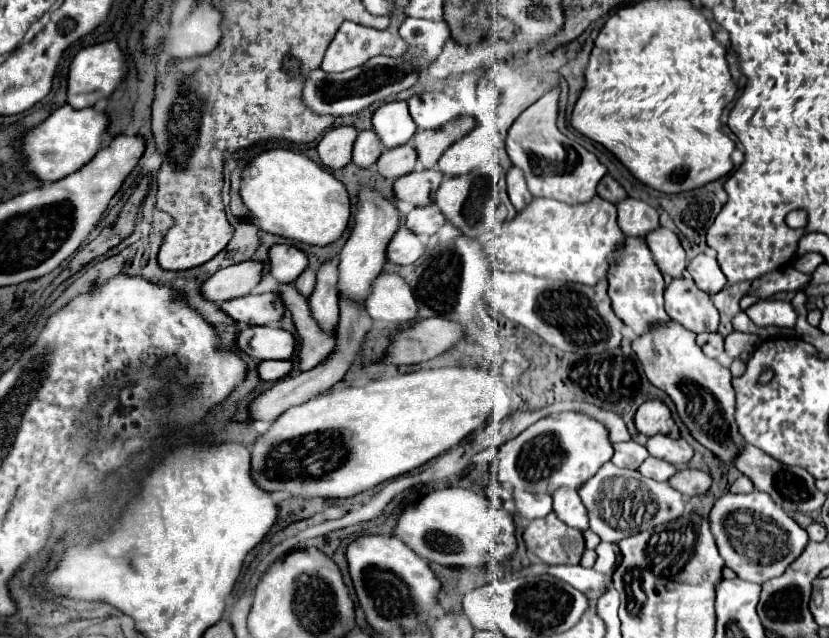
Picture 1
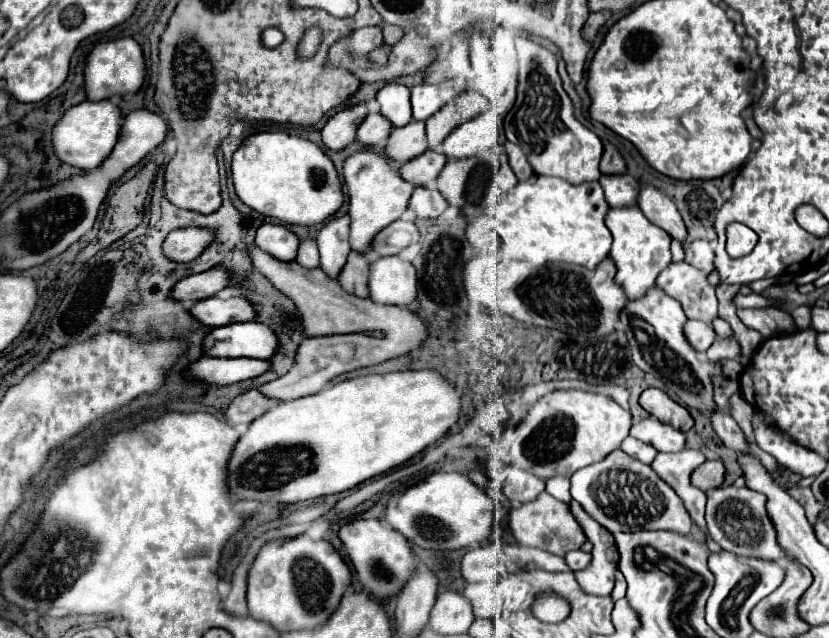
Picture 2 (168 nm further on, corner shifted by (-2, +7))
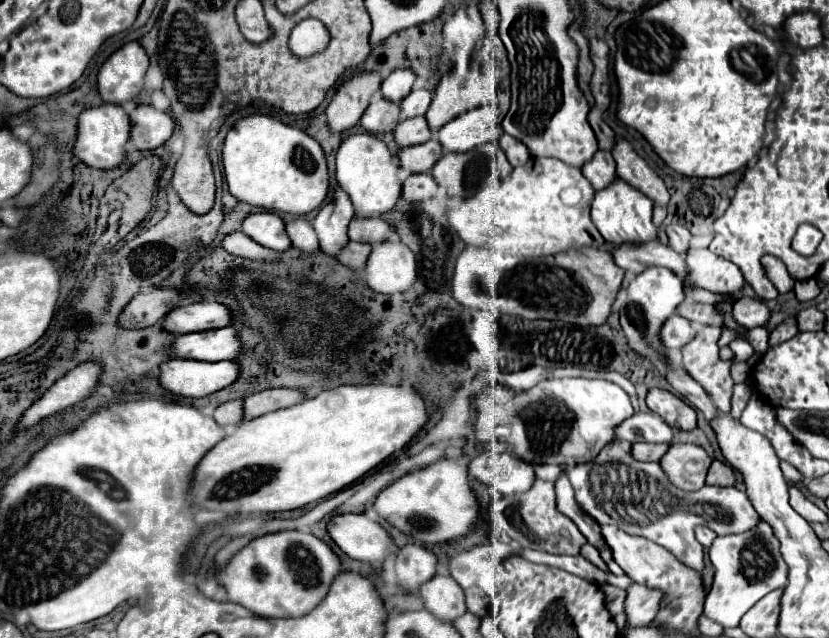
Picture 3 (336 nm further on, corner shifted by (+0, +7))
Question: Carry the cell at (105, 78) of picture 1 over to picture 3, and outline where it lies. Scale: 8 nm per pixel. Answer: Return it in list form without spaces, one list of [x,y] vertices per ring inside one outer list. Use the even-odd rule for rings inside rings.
[[[138,41],[126,43],[122,49],[112,53],[98,73],[102,101],[116,105],[132,101],[142,91],[146,69],[148,55]]]

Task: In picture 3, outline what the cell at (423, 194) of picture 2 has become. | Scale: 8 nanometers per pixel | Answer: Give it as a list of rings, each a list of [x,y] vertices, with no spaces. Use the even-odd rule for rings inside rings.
[[[412,173],[402,185],[402,197],[406,201],[422,201],[436,195],[436,181],[430,173]]]

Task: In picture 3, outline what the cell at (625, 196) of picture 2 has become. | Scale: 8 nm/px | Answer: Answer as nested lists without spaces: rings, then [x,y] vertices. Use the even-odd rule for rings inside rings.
[[[598,149],[594,159],[584,163],[584,167],[580,171],[592,183],[592,187],[596,191],[608,187],[616,179],[616,163],[614,163],[610,151],[604,151],[604,149]]]

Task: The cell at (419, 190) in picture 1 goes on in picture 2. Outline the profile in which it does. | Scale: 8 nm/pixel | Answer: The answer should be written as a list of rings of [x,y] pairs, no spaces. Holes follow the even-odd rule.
[[[424,151],[420,157],[402,165],[400,175],[408,183],[412,183],[416,187],[420,187],[420,185],[424,187],[440,175],[444,165],[446,165],[446,157],[440,151]]]

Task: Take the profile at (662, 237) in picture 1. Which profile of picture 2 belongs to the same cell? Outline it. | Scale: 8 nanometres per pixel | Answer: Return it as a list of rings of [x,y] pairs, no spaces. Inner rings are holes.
[[[642,187],[638,197],[638,207],[646,215],[646,219],[660,229],[664,229],[672,239],[684,243],[688,233],[684,227],[684,221],[676,209],[676,205],[658,189],[654,187]]]

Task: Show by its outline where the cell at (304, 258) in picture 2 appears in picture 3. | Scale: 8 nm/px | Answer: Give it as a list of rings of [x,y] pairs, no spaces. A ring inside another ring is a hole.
[[[294,219],[294,221],[286,223],[286,233],[288,233],[292,245],[298,247],[300,251],[312,253],[318,249],[318,237],[308,219]]]

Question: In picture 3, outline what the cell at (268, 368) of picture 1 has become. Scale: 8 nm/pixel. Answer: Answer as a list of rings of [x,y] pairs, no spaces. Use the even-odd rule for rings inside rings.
[[[170,359],[160,367],[158,383],[180,397],[206,397],[232,383],[238,377],[238,365],[234,361],[188,361]]]

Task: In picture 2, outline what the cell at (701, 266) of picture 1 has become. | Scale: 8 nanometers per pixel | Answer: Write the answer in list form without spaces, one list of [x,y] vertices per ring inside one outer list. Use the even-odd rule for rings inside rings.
[[[694,241],[686,249],[686,263],[690,263],[692,267],[698,267],[700,271],[706,271],[706,275],[710,275],[710,271],[716,271],[714,249],[710,247],[708,241]]]

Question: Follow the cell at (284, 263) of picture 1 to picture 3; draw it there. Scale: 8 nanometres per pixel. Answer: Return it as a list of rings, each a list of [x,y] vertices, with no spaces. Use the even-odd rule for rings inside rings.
[[[252,213],[242,221],[242,231],[256,243],[274,249],[286,251],[290,239],[284,229],[284,221],[276,213]]]

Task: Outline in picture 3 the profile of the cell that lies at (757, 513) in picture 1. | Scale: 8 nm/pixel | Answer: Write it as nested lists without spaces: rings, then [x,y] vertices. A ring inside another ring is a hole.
[[[624,441],[608,443],[596,455],[592,465],[584,463],[566,469],[570,483],[576,491],[578,505],[598,523],[618,525],[630,535],[642,535],[668,549],[676,559],[680,559],[680,563],[701,573],[705,567],[704,548],[695,537],[696,525],[706,525],[710,529],[720,527],[718,535],[732,535],[744,533],[760,521],[744,491],[738,491],[736,487],[718,489],[704,485],[698,491],[684,493],[668,481],[658,463],[642,463],[632,459],[630,447],[632,445]]]

